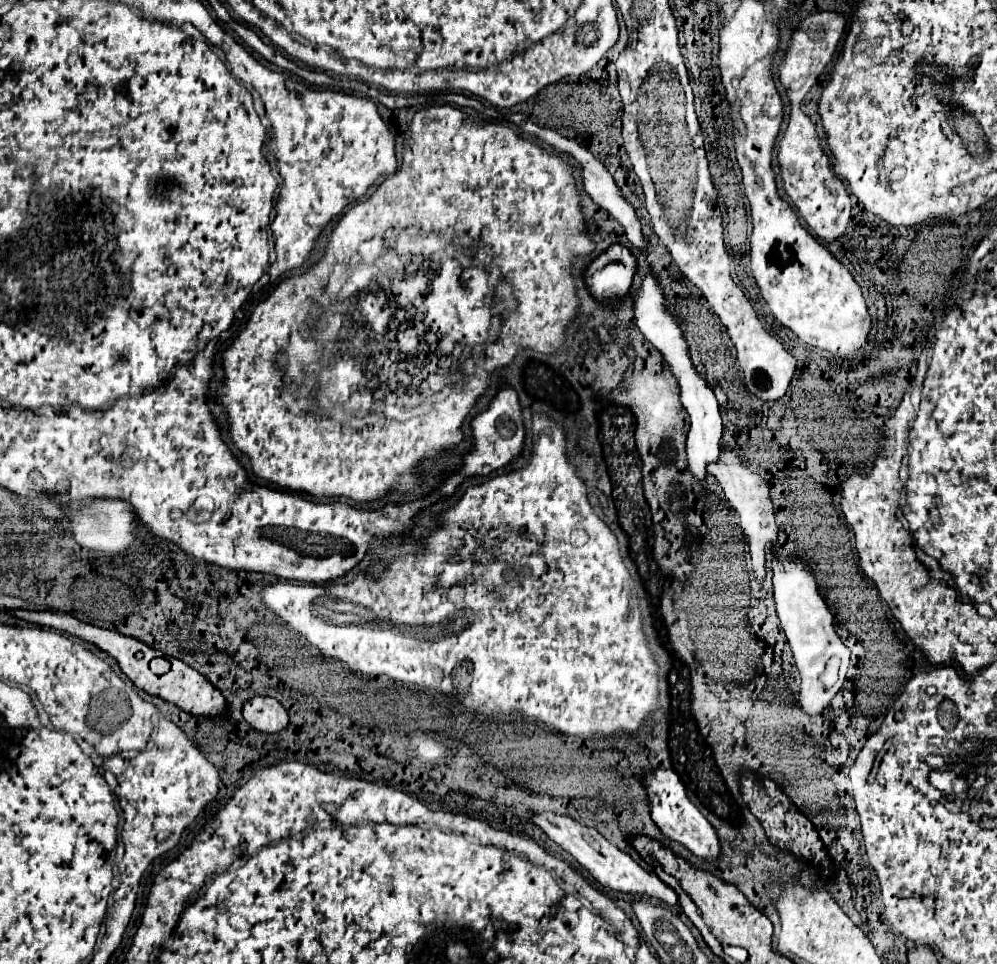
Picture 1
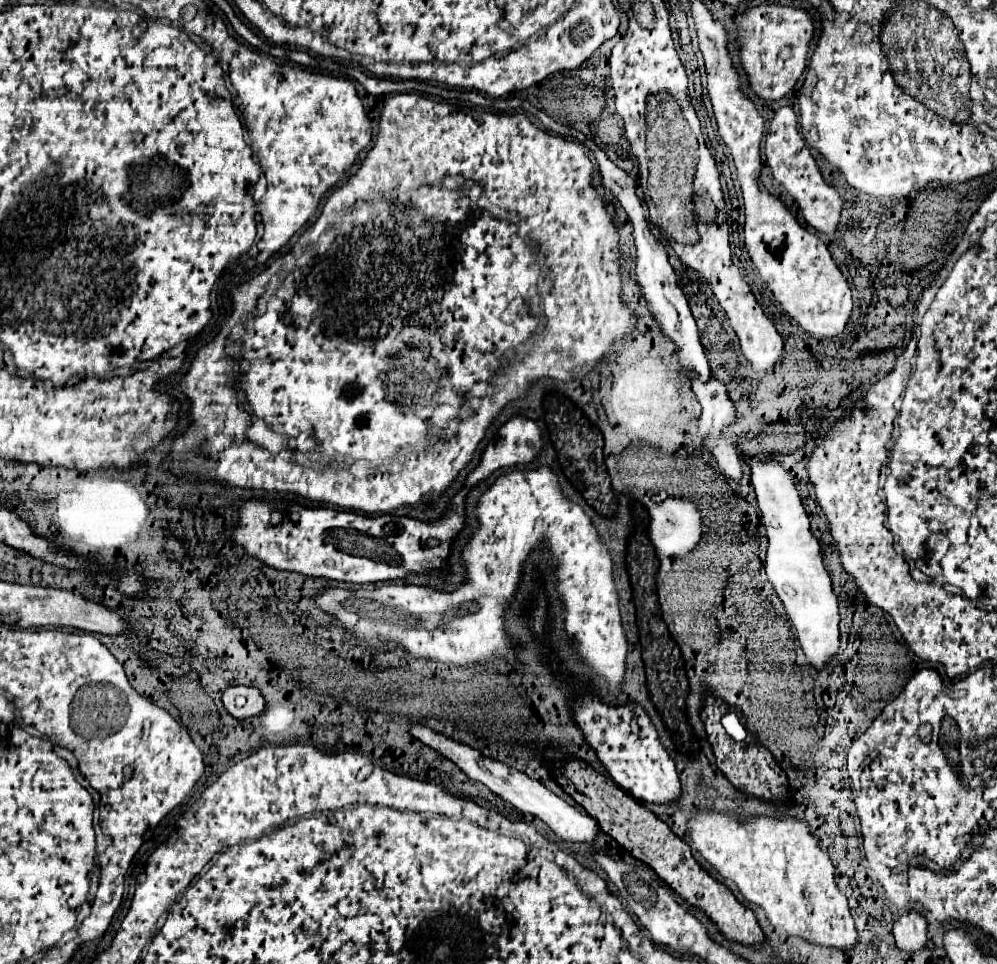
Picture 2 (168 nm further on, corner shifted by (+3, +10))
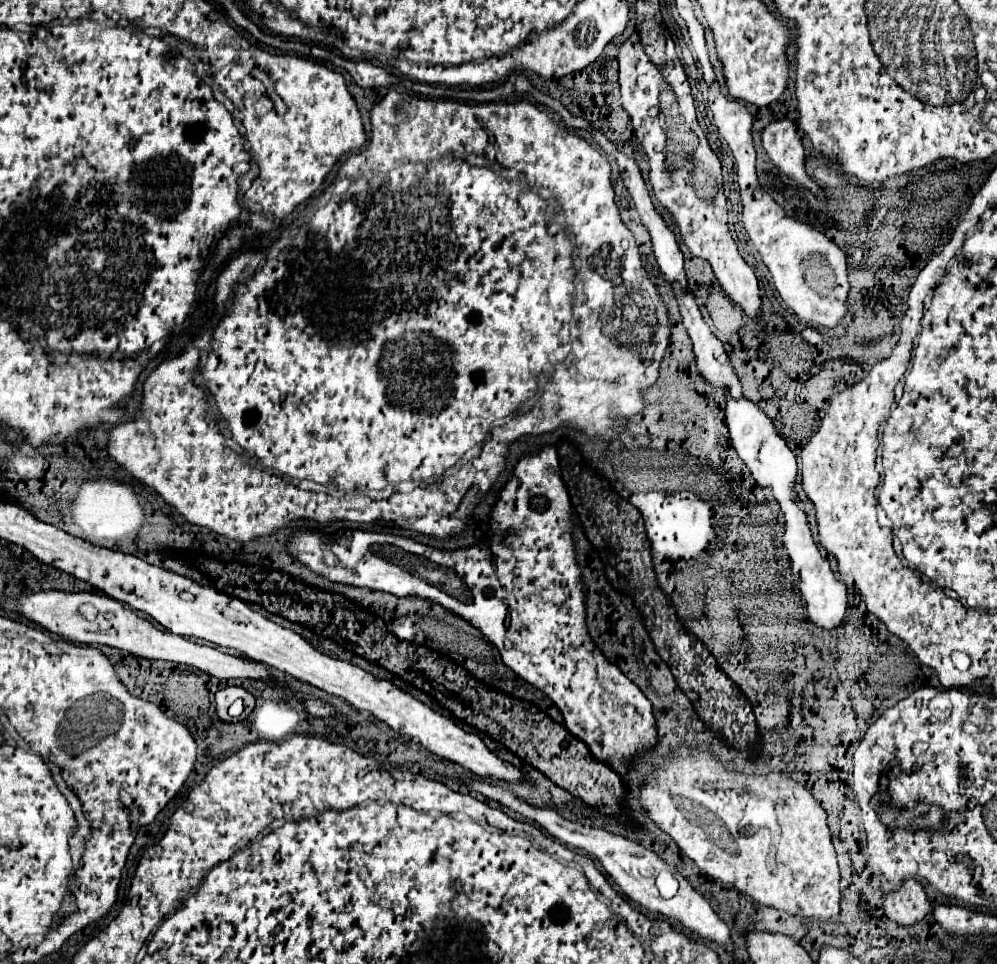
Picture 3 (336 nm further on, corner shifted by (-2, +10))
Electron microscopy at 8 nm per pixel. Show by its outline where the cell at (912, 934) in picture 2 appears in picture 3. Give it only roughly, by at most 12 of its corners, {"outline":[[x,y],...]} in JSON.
{"outline":[[908,879],[884,899],[884,913],[914,925],[930,913],[920,883]]}

